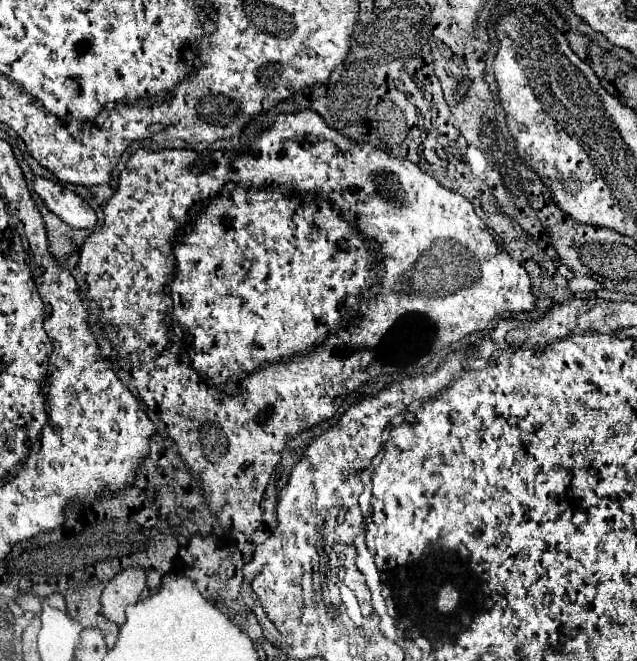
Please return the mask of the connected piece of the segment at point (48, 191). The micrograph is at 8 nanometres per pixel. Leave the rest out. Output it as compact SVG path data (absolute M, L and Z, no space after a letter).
M36 179L34 191L44 199L46 207L52 213L56 213L66 225L74 229L88 229L88 231L94 229L96 225L94 209L74 191L50 179Z

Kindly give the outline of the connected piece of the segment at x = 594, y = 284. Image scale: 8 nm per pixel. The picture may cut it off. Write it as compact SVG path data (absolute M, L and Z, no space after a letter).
M574 277L568 285L570 285L570 289L572 289L574 293L588 293L588 291L600 289L599 282L590 279L590 277Z

